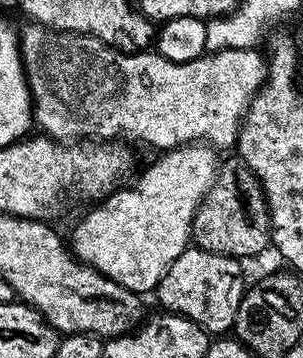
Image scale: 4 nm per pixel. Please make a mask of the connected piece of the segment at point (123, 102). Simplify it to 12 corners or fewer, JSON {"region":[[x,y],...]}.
{"region":[[28,23],[34,125],[231,150],[259,48],[174,63]]}

